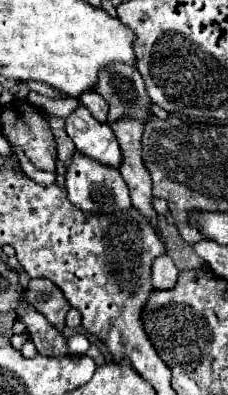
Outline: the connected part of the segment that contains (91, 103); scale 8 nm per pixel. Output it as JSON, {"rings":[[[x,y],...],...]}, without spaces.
{"rings":[[[84,92],[84,94],[80,94],[80,102],[92,112],[92,116],[96,118],[96,120],[100,120],[100,122],[106,122],[106,116],[108,116],[108,102],[100,96],[100,94],[96,94],[96,92]]]}

